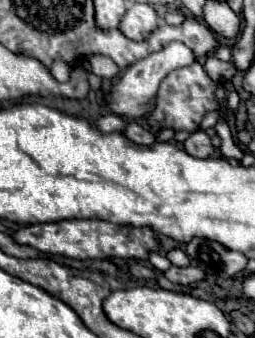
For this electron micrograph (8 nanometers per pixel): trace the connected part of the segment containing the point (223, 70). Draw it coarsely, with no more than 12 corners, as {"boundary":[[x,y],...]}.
{"boundary":[[207,56],[205,70],[217,82],[235,74],[231,62]]}

